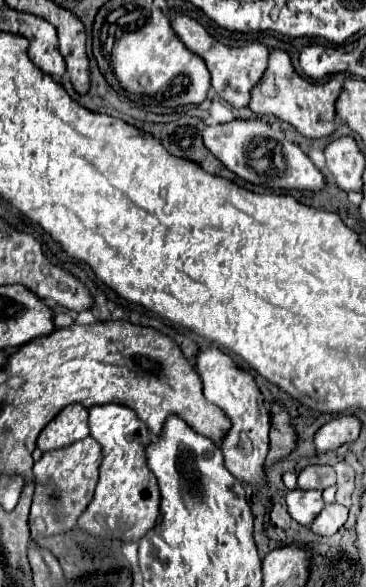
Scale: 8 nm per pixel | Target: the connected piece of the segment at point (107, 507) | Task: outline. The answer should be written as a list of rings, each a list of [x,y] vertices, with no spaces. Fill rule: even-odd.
[[[103,404],[89,410],[91,436],[101,444],[103,462],[99,466],[99,482],[89,508],[79,516],[77,528],[97,540],[137,542],[155,526],[159,516],[159,488],[145,460],[145,446],[151,436],[137,414],[121,404]]]

